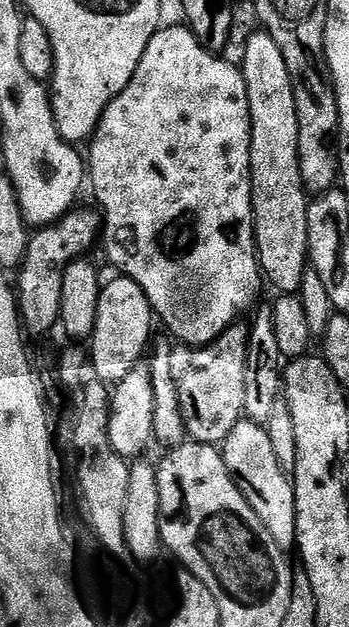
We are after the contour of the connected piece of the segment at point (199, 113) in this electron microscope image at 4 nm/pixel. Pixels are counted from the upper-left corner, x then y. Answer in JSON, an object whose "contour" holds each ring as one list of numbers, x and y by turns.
{"contour":[[163,27,154,35,152,42,148,42,148,50,144,50,144,58,140,58,138,69,132,78,132,82,128,82,126,89,123,90,104,110,104,114,98,123,98,129,94,131,94,135,88,144,88,149,90,148,90,156,88,152,88,184,89,187,94,187,94,196,98,199,99,204,97,207,100,209,101,215,104,217,104,244,106,240,107,258,110,259,120,271,122,271,119,273,121,273,125,279,135,280,140,286,140,290,144,290,144,294,148,298,153,315,157,317,157,319,159,316,159,318,166,323,166,327,164,327,165,331,169,333,175,341,191,346,205,346,212,343,218,336,227,332,239,318,242,318,242,315,244,315,250,307,252,307,251,309,255,307,254,299,258,296,258,283,262,280,261,274,254,272,254,267,258,264,260,249,256,243,254,199,250,193,250,107,248,106,248,86,242,77,241,67,237,64,230,63,229,60,223,58,221,55,209,52,207,48,202,47,202,43,196,39,189,27,181,27,182,28]]}

